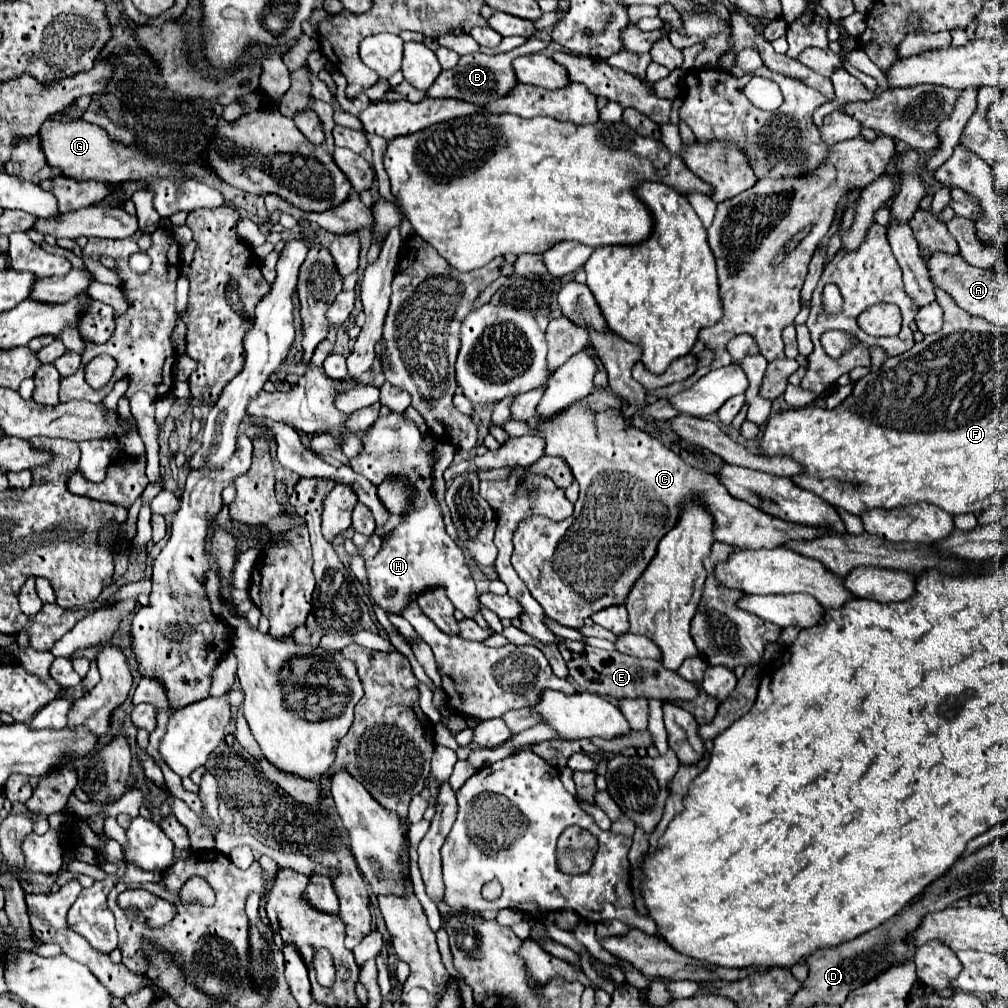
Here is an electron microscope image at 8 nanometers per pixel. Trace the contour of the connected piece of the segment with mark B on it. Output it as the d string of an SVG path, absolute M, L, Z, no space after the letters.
M530 40L520 46L520 48L514 48L506 54L496 54L496 56L486 56L486 54L480 54L480 52L474 52L474 54L468 54L468 56L462 56L458 60L458 66L454 70L444 70L440 72L440 76L436 78L436 82L432 84L432 88L428 90L428 96L430 98L454 98L454 100L464 100L464 102L470 102L478 108L486 106L492 102L492 96L494 98L502 98L506 94L510 94L514 90L514 86L518 84L516 80L516 74L512 70L512 60L516 56L522 56L522 54L528 54L528 52L534 52Z

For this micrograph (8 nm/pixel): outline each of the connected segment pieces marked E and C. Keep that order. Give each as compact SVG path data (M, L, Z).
M556 640L556 644L558 644L562 658L566 660L570 676L576 680L576 684L582 690L590 694L610 696L614 700L636 698L636 696L658 698L658 700L674 700L674 698L692 700L698 694L696 684L676 676L676 672L672 670L666 670L656 660L642 660L642 658L626 656L620 652L606 652L606 650L600 650L588 644L580 644L580 642L570 642L570 640Z
M578 402L568 412L564 412L564 416L556 416L556 420L538 420L538 426L542 428L546 438L546 454L562 458L570 466L574 480L582 482L582 486L580 496L574 504L574 514L568 520L552 522L544 518L532 518L520 524L520 528L514 532L512 566L530 594L536 598L536 602L544 608L546 616L562 626L582 628L584 620L594 612L614 604L624 604L632 584L654 558L658 542L678 522L682 502L694 496L700 498L714 520L714 538L724 544L760 550L778 548L796 540L814 540L828 534L826 528L810 528L784 522L760 512L744 500L734 500L732 496L728 496L726 488L710 472L706 472L704 466L684 462L658 438L636 430L634 426L624 428L624 418L616 410L590 414L586 410L586 404Z

